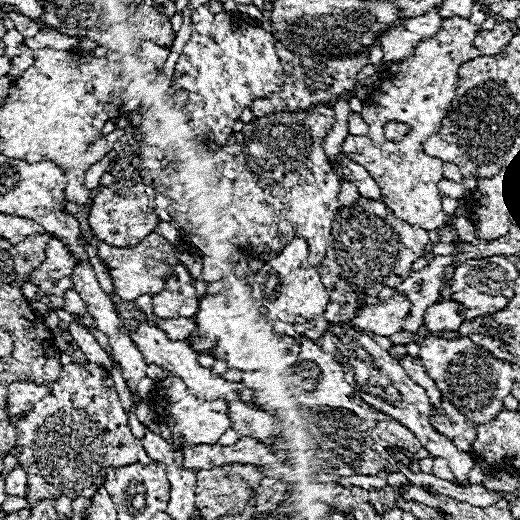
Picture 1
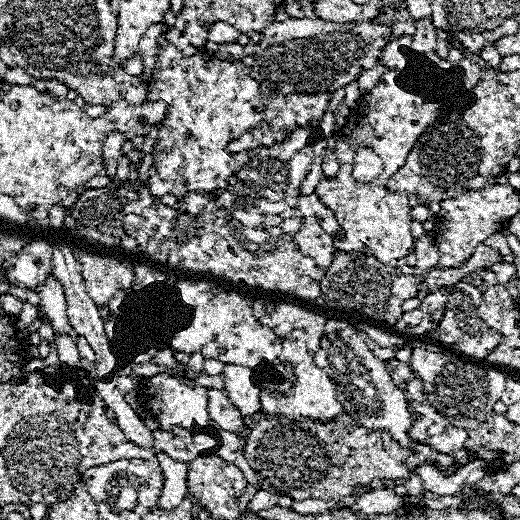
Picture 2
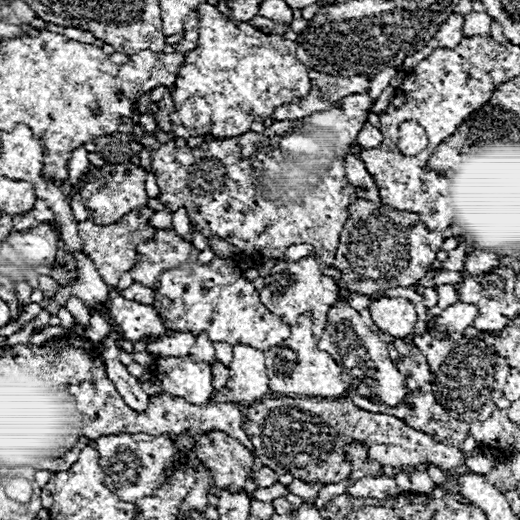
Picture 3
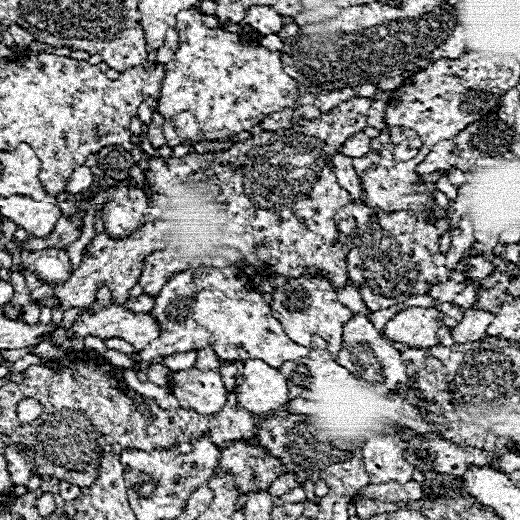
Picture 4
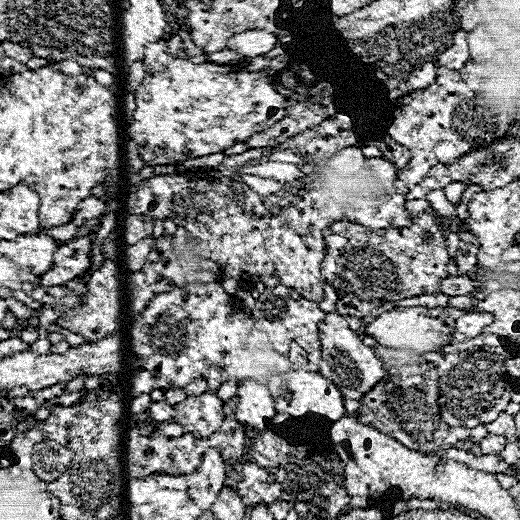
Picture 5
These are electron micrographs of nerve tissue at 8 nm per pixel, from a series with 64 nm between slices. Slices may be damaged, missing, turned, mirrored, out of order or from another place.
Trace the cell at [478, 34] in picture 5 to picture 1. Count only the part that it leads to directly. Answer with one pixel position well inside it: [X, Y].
[458, 4]

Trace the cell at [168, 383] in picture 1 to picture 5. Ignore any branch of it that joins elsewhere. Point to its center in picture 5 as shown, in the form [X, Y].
[204, 414]

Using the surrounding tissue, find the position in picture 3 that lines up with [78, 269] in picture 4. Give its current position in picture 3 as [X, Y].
[63, 250]

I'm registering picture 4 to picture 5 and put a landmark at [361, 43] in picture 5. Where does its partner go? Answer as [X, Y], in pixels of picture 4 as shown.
[361, 36]

